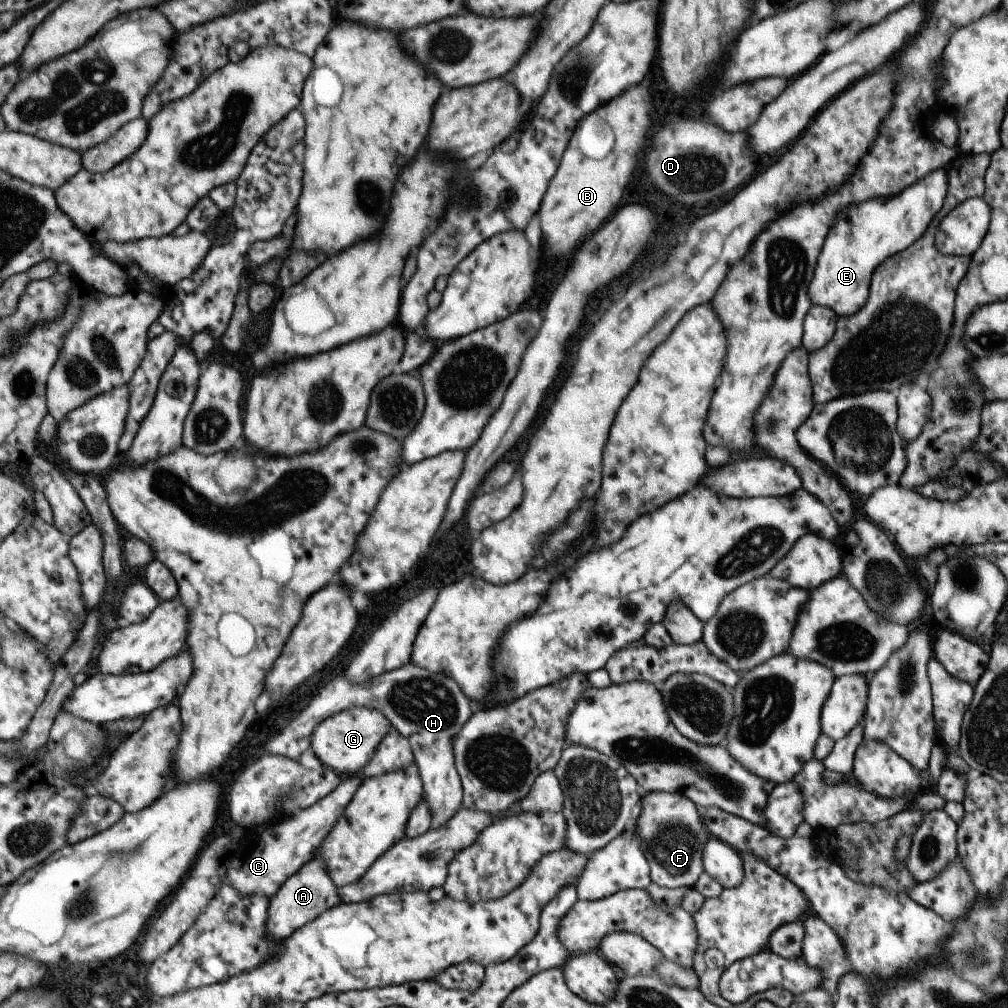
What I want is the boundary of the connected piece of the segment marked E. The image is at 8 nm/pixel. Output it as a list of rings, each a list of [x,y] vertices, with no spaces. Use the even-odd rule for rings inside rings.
[[[937,169],[899,194],[873,198],[863,204],[855,204],[857,208],[847,208],[837,214],[807,287],[810,303],[830,308],[837,317],[855,314],[867,300],[873,269],[891,255],[905,250],[925,232],[933,215],[943,204],[947,187],[944,169]]]

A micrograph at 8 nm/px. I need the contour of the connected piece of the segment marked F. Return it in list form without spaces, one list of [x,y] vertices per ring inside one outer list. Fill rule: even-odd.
[[[649,791],[643,798],[634,812],[633,817],[634,832],[640,839],[640,848],[644,860],[650,870],[651,883],[666,889],[676,889],[679,887],[692,887],[697,877],[702,873],[702,850],[704,844],[711,838],[705,823],[702,821],[700,808],[694,805],[684,796],[667,792]]]

